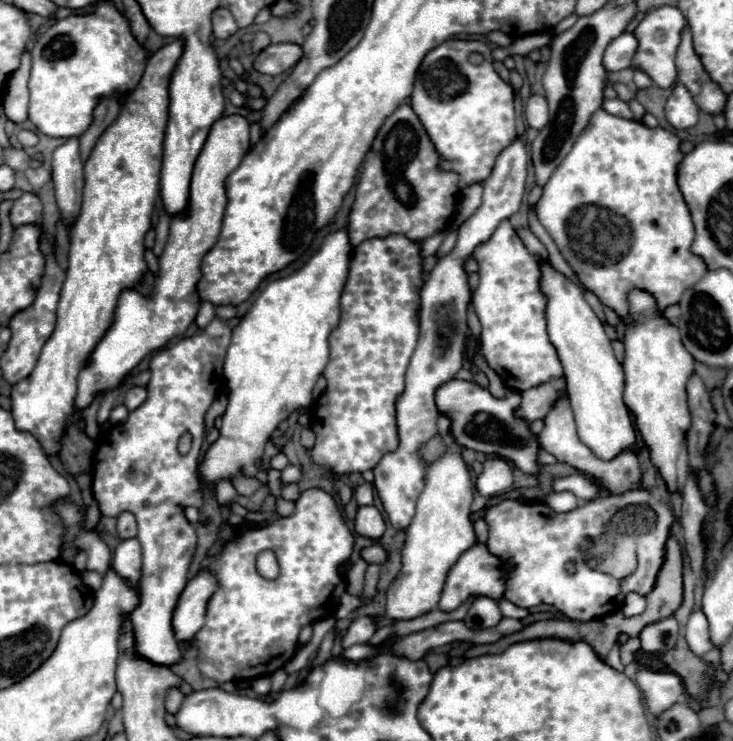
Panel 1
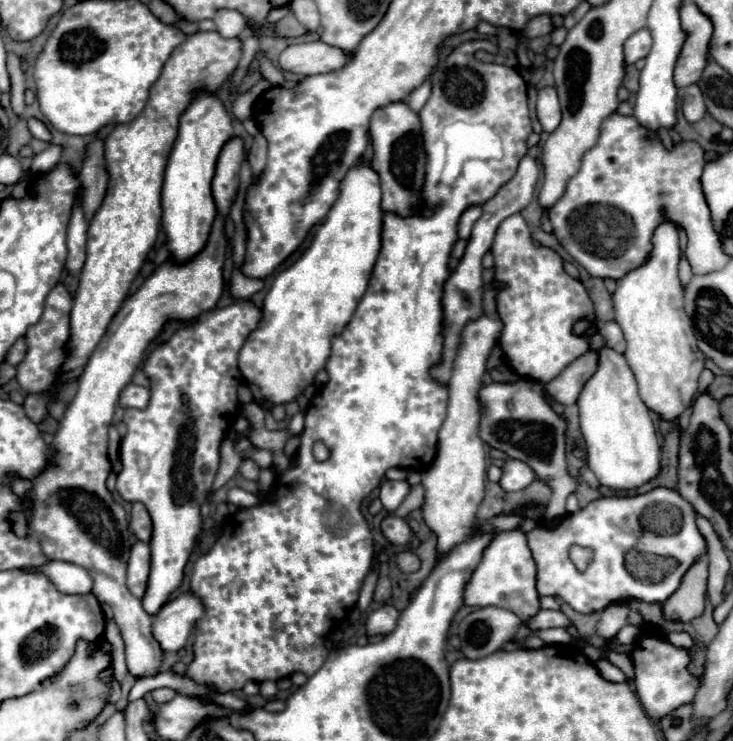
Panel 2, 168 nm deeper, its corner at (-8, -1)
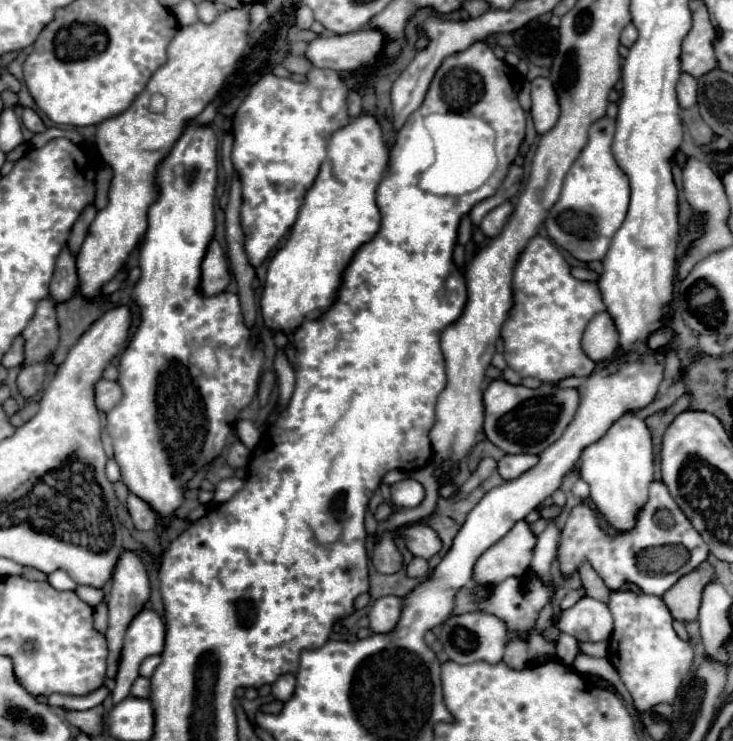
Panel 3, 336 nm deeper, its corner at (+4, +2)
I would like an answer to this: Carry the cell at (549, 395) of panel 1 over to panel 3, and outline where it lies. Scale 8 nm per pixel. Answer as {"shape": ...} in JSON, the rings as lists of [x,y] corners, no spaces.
{"shape":[[[608,312],[596,314],[584,330],[584,338],[582,338],[584,352],[588,354],[590,360],[598,362],[608,358],[616,350],[616,344],[618,344],[618,336]]]}

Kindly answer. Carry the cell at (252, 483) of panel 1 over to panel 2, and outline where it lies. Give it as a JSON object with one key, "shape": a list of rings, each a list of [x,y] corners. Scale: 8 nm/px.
{"shape":[[[244,459],[242,465],[240,465],[240,473],[242,473],[242,477],[246,477],[250,481],[256,481],[258,473],[260,473],[260,467],[252,459]]]}

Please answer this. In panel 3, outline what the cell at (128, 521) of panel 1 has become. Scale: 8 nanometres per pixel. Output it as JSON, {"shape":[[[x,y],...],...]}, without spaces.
{"shape":[[[134,494],[128,496],[128,512],[130,512],[134,528],[140,532],[142,530],[154,530],[158,526],[158,516],[150,510],[150,506],[144,500],[140,500]]]}

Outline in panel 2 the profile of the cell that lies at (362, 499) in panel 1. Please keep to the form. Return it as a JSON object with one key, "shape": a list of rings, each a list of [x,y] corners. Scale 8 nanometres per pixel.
{"shape":[[[382,481],[380,485],[380,501],[384,503],[384,509],[392,513],[410,493],[410,483],[406,481]]]}

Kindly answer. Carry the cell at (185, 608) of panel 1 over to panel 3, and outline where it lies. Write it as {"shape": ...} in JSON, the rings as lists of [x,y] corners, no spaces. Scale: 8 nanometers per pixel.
{"shape":[[[144,608],[128,626],[124,636],[122,648],[122,664],[116,676],[116,688],[112,690],[114,704],[120,704],[124,698],[130,696],[130,688],[138,678],[138,666],[144,658],[162,654],[166,640],[166,624],[164,620],[152,610]]]}

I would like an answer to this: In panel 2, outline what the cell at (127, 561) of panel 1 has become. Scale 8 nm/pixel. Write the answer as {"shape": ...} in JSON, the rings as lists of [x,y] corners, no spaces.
{"shape":[[[136,541],[132,547],[132,555],[128,561],[128,589],[134,597],[142,599],[146,593],[150,573],[150,547],[142,541]]]}

